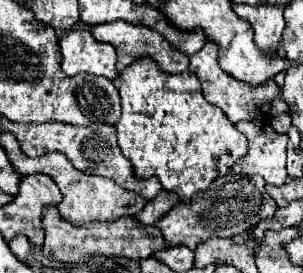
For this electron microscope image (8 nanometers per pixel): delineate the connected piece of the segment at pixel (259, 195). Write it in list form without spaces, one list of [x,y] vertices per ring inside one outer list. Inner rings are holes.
[[[228,173],[222,179],[214,181],[204,191],[204,195],[200,195],[198,203],[176,205],[156,223],[156,227],[162,231],[162,237],[166,239],[166,247],[186,245],[188,249],[196,249],[198,243],[204,243],[212,237],[228,239],[246,229],[252,229],[258,225],[258,221],[270,219],[278,205],[274,205],[274,199],[266,193],[264,185],[264,179],[258,175]]]

